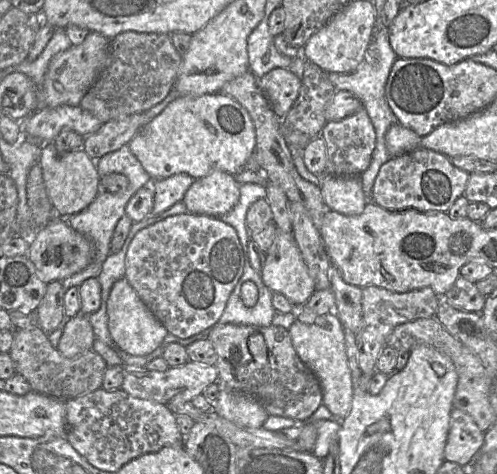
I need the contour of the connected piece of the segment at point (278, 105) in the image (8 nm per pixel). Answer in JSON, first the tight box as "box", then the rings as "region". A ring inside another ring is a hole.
{"box":[259,68,301,118],"region":[[[275,68],[259,79],[259,87],[278,118],[284,118],[298,97],[301,80],[288,68]]]}

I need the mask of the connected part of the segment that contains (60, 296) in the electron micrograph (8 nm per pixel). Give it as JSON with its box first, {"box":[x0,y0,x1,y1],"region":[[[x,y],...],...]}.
{"box":[35,281,66,334],"region":[[[62,281],[49,282],[46,293],[35,311],[37,325],[47,334],[63,327],[66,320],[64,310],[65,291]]]}

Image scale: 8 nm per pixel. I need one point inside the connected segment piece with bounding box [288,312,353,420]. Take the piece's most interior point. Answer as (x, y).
(321, 347)

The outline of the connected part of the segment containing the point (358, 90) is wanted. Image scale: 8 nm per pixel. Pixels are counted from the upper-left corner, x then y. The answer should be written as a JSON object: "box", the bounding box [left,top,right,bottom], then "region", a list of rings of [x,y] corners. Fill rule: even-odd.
{"box":[327,26,398,199],"region":[[[383,26],[383,28],[377,29],[374,32],[372,42],[375,45],[375,64],[370,64],[364,59],[352,72],[327,73],[329,80],[334,85],[336,91],[345,90],[356,95],[361,101],[362,106],[366,109],[375,130],[376,145],[372,154],[371,163],[367,170],[359,175],[362,182],[363,192],[368,199],[371,197],[371,191],[381,166],[392,157],[386,147],[385,135],[389,127],[397,122],[397,119],[385,98],[385,85],[391,67],[394,61],[398,58],[389,43],[388,27]]]}

